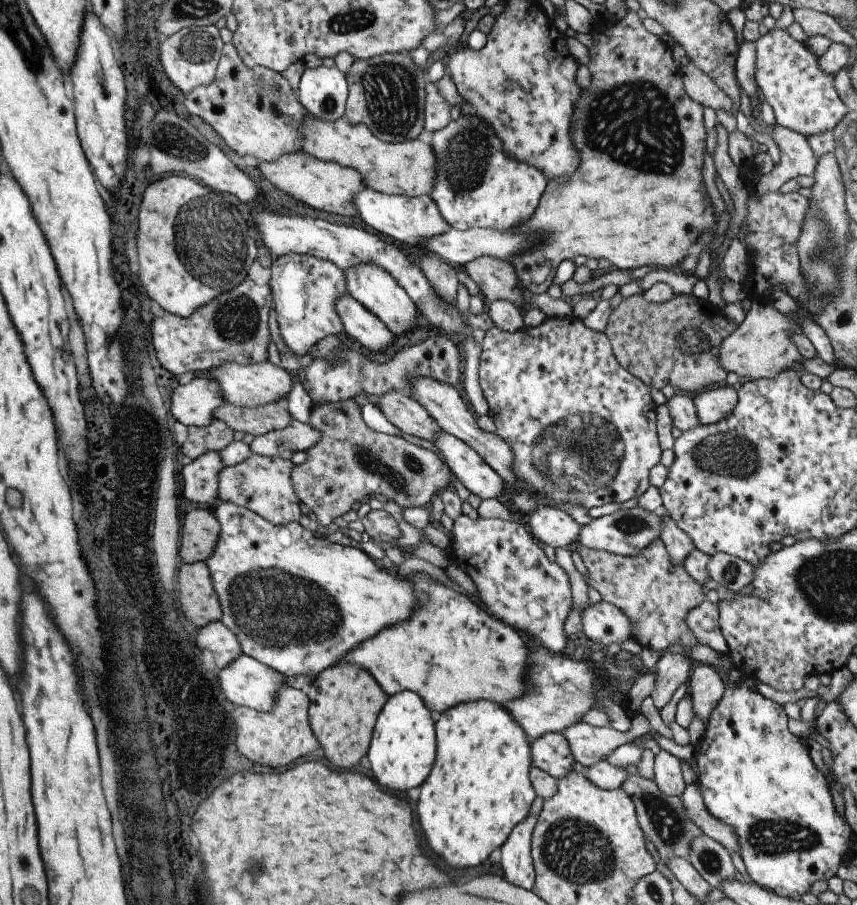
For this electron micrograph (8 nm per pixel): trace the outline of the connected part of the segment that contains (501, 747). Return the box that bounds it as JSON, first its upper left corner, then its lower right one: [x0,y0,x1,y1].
[416,700,537,868]

